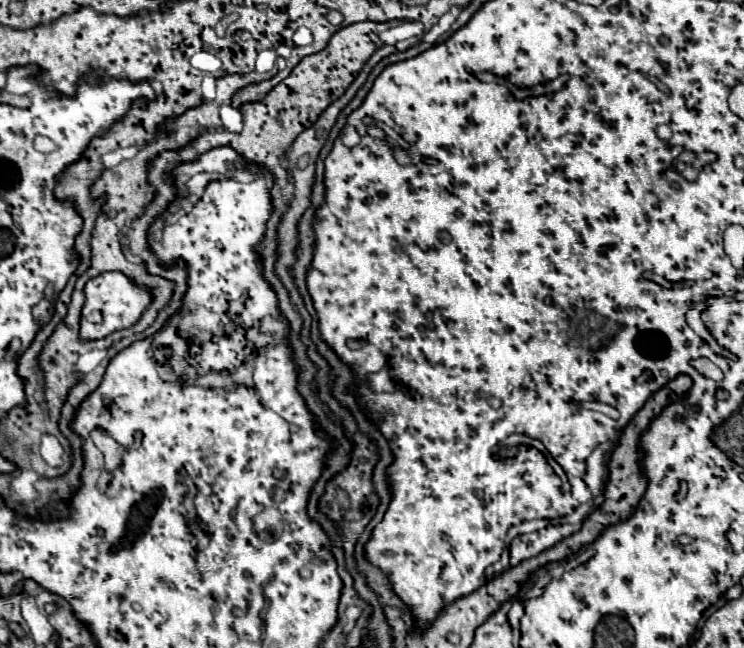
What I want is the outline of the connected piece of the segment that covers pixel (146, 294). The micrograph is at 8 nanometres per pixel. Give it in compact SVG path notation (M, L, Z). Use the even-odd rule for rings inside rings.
M104 272L92 278L86 284L84 292L86 292L86 304L82 308L82 322L80 322L80 336L84 340L98 340L116 330L134 326L152 302L152 288L136 284L122 272Z

